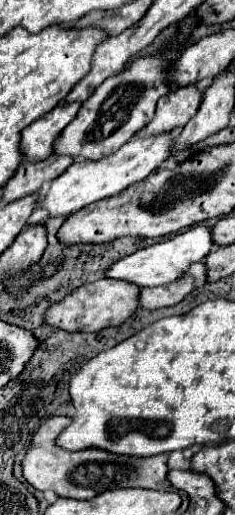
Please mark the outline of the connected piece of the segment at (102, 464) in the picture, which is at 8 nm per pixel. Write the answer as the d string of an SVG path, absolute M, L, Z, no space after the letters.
M51 417L47 419L33 435L33 443L23 459L23 475L25 479L39 491L53 489L59 497L71 499L93 499L107 489L123 489L123 487L147 487L147 489L165 489L169 485L167 459L169 453L159 453L153 457L129 457L117 455L103 449L81 449L67 451L57 445L57 437L71 423L71 417Z

